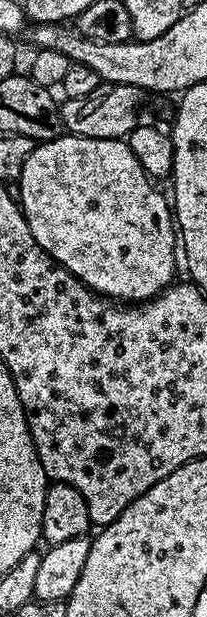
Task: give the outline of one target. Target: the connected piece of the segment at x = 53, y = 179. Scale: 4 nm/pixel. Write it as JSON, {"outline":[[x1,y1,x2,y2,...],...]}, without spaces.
{"outline":[[67,133,56,139,46,139,37,142,36,148,26,157,26,165,22,165,22,173,18,180,18,202,20,210,24,212,24,220,30,225,30,233,41,249,51,257,56,264,64,267,78,281,82,281,90,290,113,301,127,301,132,305,139,305,159,295,165,287,177,278,176,259,178,263,178,228,174,222,174,211,170,206,170,199,155,187,153,180,146,173,146,169,134,157,124,139,91,139,78,137]]}

